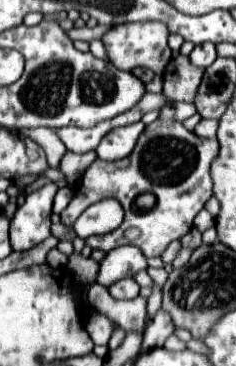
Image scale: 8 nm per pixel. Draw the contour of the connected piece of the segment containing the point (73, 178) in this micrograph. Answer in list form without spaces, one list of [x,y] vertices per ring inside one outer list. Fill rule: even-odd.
[[[67,151],[61,159],[60,169],[66,177],[68,186],[71,189],[75,189],[79,184],[79,179],[83,177],[85,169],[97,159],[95,151],[89,151],[89,153],[71,153]]]

